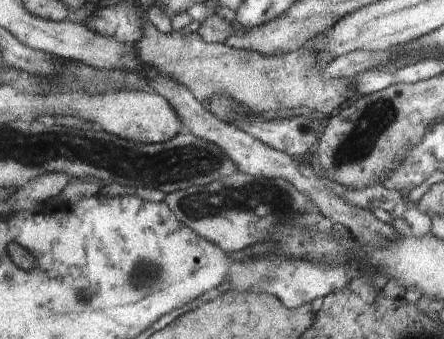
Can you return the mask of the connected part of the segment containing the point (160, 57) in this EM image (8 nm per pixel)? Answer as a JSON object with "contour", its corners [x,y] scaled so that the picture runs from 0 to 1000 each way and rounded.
{"contour":[[[329,47],[329,103],[318,124],[306,130],[311,168],[333,195],[354,198],[360,209],[390,221],[408,248],[435,268],[435,277],[457,295],[480,277],[516,277],[534,301],[552,307],[565,336],[597,330],[601,324],[655,324],[655,319],[687,316],[700,336],[723,342],[745,342],[752,319],[759,319],[775,292],[784,289],[791,271],[791,248],[784,233],[741,236],[725,212],[734,177],[709,171],[705,153],[687,139],[635,162],[615,162],[597,171],[597,162],[574,150],[552,150],[507,133],[507,127],[468,127],[446,97],[410,100],[394,88],[385,97],[367,97]]]}

